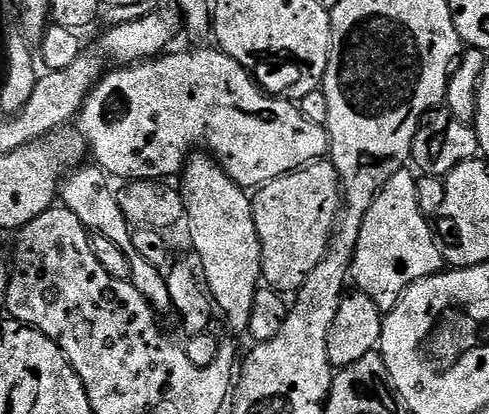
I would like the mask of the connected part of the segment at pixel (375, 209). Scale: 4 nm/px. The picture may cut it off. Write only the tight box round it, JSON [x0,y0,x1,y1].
[350,168,444,312]

